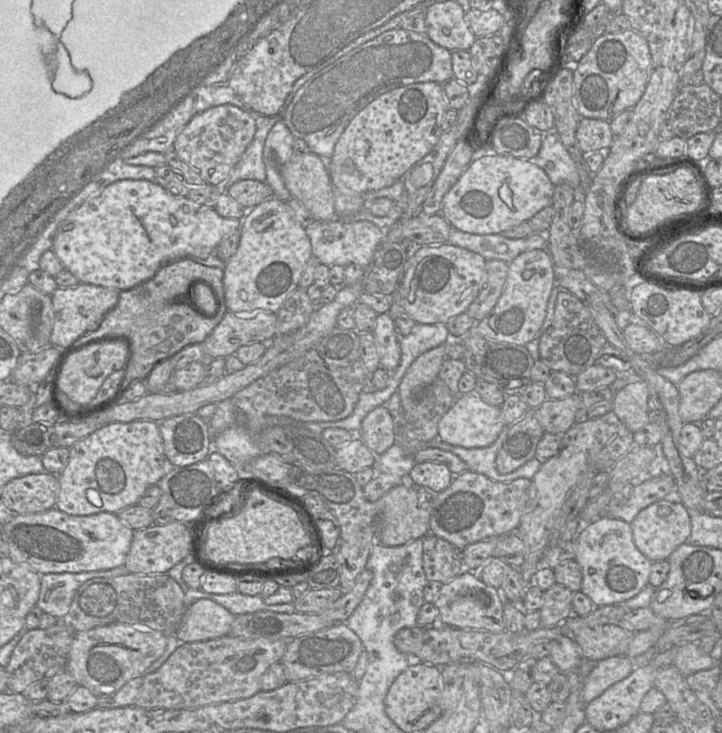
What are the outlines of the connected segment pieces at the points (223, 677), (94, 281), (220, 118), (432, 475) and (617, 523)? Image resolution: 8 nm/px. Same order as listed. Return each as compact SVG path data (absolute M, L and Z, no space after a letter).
M224 636L181 644L155 672L143 675L134 706L145 709L192 709L236 701L261 691L261 677L270 665L280 662L287 641Z
M119 180L98 196L86 200L60 224L52 250L80 283L124 291L134 288L155 275L166 263L180 258L206 258L224 236L241 229L241 219L224 218L214 208L200 205L187 197L174 196L156 182Z
M231 104L211 107L194 116L177 136L173 150L209 185L219 185L230 175L232 169L253 140L256 132L254 119L245 111Z
M426 461L415 463L409 477L414 486L426 486L439 493L449 487L455 476L445 464Z
M610 515L603 516L588 524L573 540L575 544L575 561L582 569L581 592L587 595L596 607L622 603L636 596L649 584L652 561L646 558L635 546L630 523Z

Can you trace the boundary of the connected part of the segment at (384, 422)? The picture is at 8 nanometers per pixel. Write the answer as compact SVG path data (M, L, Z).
M385 406L374 408L364 417L360 438L374 454L382 454L396 442L393 417Z

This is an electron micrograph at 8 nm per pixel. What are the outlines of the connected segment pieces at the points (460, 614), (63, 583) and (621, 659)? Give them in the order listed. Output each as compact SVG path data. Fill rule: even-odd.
M463 570L454 579L442 585L438 598L433 602L439 610L438 624L500 633L505 631L504 597L499 589L488 586L474 576L473 572Z
M122 565L109 570L42 574L36 605L44 613L61 620L68 613L73 597L83 583L92 578L117 577L128 573L129 570Z
M617 655L596 662L584 680L582 700L588 704L615 683L628 677L633 671L631 658Z

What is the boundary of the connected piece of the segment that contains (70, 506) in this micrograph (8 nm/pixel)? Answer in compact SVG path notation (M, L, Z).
M153 420L109 423L72 445L68 464L58 475L59 494L55 507L70 515L86 516L101 512L116 514L136 505L147 487L157 484L174 467L179 467L171 464L164 453L158 423Z

